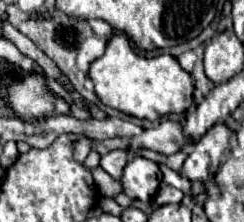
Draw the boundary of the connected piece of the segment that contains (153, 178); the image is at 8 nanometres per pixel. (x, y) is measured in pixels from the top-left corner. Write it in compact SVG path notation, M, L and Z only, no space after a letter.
M142 156L132 158L126 164L122 178L120 178L124 194L130 196L132 200L154 198L154 194L158 192L160 180L162 180L162 172L160 172L158 164L152 160L146 160Z

